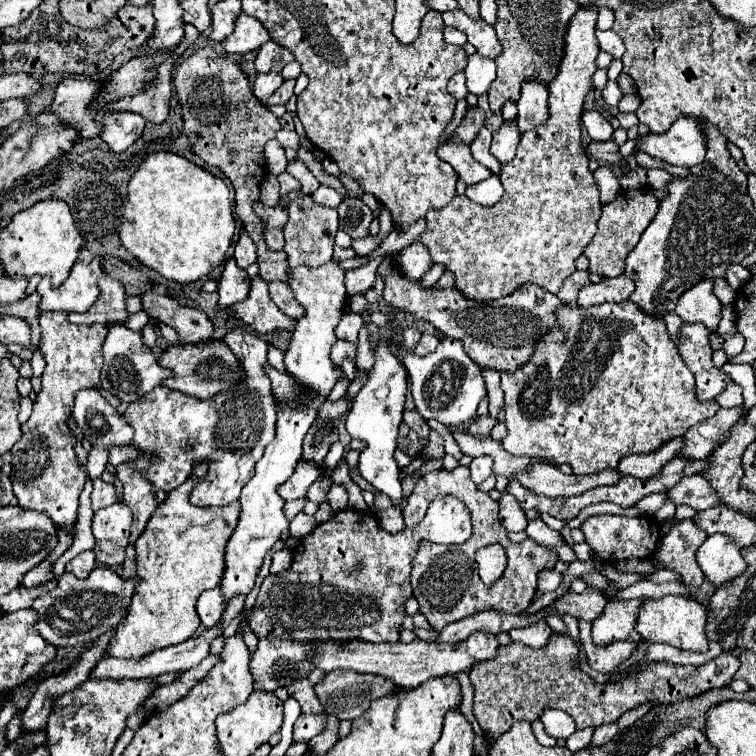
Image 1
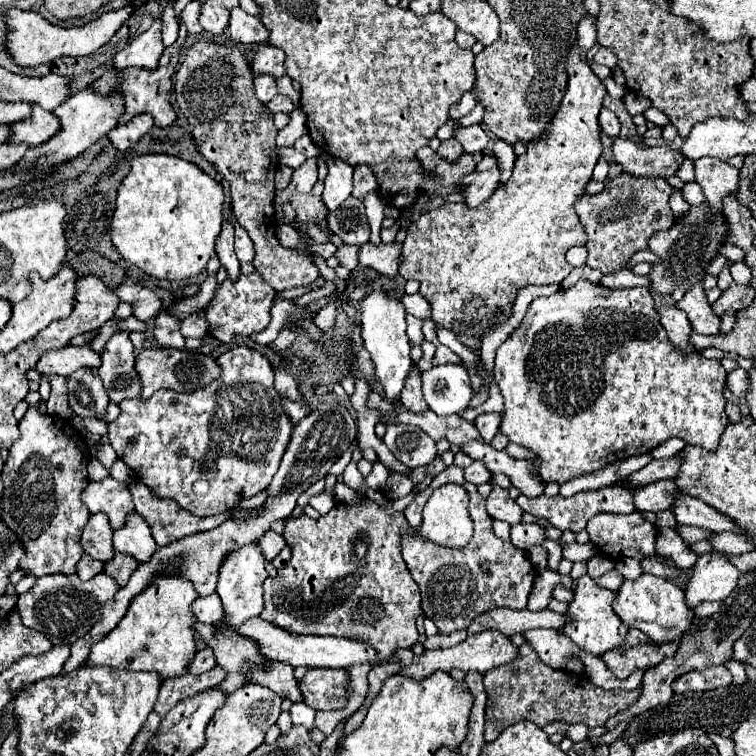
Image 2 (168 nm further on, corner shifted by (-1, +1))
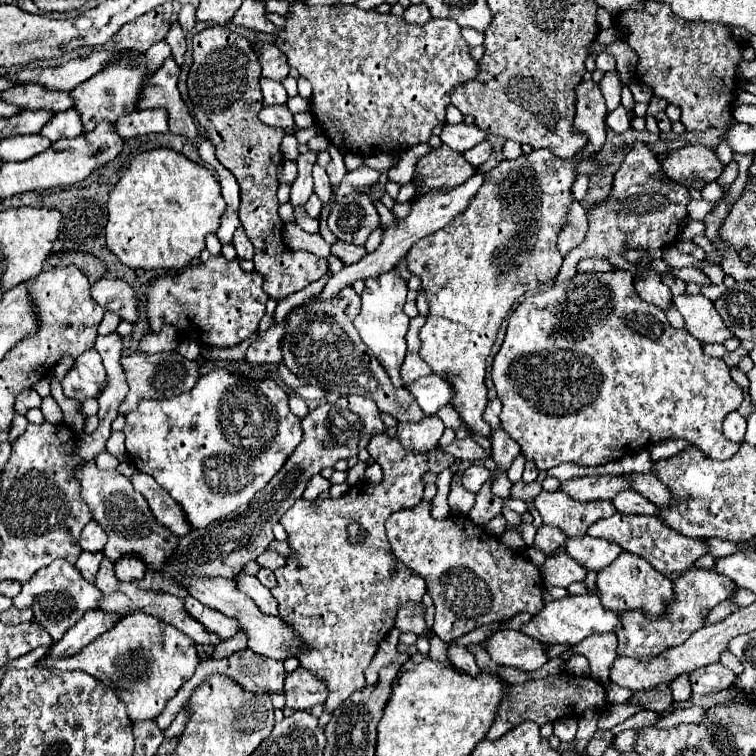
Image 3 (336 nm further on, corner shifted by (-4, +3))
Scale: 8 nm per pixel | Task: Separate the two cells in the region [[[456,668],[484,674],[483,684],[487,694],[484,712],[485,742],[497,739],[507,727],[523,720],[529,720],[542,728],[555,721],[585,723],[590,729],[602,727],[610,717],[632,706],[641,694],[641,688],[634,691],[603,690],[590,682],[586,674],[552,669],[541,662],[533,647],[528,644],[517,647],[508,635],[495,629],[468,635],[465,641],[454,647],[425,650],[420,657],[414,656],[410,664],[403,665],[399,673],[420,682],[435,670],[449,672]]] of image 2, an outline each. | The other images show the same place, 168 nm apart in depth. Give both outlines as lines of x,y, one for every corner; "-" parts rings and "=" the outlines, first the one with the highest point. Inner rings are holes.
488,629
482,633
468,635
465,641
447,649
425,650
420,656
414,656
413,661
408,665
403,665
399,673
406,675
406,678
416,679
418,682
429,677
435,670
449,672
452,669
461,669
462,671
478,671
478,673
487,673
497,666
504,663
512,663
519,655
519,647
512,643
508,635
503,635
495,629
=
528,644
519,647
519,655
512,663
504,663
484,673
483,684
487,694
484,712
485,742
497,739
507,727
523,720
529,720
542,728
555,721
585,723
590,729
602,727
610,717
632,706
641,694
641,688
634,691
603,690
590,682
586,674
552,669
541,662
537,651

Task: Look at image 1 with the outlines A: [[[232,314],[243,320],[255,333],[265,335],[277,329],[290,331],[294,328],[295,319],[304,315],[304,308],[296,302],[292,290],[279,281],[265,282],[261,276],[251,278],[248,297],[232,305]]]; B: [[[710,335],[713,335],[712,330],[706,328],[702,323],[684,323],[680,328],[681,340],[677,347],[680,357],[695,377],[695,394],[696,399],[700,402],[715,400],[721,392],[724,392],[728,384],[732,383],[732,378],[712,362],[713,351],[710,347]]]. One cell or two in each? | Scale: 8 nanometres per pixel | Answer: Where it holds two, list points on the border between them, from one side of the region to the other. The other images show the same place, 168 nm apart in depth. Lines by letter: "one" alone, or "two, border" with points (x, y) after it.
A: two, border (267, 283), (267, 291), (271, 301), (282, 312), (294, 319)
B: one

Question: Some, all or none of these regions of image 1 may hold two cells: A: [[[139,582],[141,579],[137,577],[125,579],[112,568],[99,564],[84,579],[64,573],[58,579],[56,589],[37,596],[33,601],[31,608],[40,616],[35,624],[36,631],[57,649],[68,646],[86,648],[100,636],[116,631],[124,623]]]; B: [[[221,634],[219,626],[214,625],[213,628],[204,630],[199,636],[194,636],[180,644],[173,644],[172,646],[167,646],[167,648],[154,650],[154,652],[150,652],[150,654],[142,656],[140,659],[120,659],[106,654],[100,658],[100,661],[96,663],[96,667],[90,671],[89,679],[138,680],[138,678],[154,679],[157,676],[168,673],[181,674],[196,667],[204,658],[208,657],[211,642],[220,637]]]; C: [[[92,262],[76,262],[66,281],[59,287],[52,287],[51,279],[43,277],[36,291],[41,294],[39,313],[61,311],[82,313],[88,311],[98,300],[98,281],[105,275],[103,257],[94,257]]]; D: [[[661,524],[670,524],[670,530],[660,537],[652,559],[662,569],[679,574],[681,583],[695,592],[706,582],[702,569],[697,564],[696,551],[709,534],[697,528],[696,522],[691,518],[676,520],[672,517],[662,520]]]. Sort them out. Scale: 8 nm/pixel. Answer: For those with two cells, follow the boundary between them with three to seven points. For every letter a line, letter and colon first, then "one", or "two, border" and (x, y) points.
A: one
B: one
C: one
D: one

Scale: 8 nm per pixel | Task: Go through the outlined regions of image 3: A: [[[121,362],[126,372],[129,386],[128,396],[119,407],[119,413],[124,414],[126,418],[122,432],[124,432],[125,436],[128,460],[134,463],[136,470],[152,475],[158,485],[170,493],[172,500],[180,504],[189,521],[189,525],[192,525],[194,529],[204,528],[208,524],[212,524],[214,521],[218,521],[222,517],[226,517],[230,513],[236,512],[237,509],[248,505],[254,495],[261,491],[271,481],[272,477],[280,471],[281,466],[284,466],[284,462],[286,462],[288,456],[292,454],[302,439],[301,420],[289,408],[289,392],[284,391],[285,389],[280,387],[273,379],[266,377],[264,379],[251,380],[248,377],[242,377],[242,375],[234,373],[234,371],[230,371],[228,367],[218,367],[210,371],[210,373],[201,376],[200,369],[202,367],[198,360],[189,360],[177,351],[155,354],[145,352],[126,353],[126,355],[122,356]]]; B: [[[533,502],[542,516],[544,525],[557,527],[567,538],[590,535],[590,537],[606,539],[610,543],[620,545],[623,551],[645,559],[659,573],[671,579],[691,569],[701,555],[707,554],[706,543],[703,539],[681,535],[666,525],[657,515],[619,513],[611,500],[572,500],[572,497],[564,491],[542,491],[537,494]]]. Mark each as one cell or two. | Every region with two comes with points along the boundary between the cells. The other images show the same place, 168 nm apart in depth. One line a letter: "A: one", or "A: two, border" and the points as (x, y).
A: two, border (200, 375), (190, 390), (180, 392), (171, 397), (142, 398), (124, 414)
B: two, border (617, 512), (611, 516), (596, 520), (586, 530), (587, 534)

